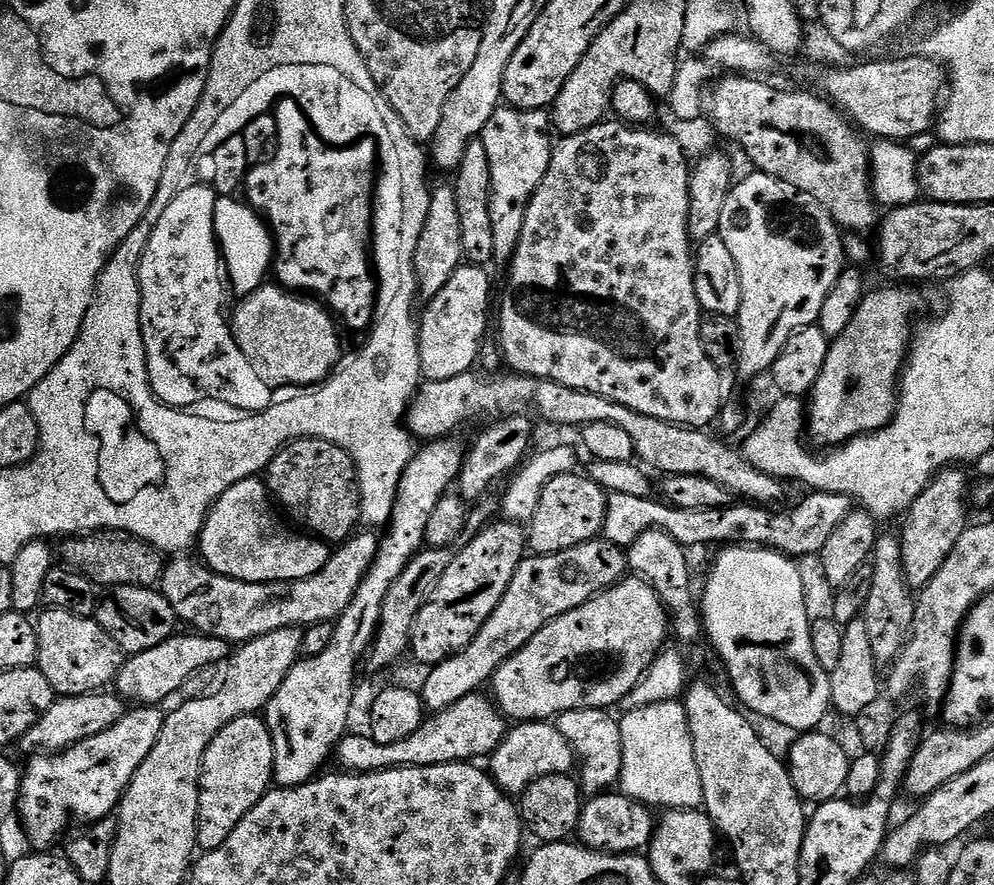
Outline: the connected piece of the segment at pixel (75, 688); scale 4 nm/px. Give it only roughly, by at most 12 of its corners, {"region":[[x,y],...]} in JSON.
{"region":[[95,618],[35,621],[36,664],[57,697],[115,681],[126,656]]}

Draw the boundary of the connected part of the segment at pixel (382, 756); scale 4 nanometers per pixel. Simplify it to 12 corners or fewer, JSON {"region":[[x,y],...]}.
{"region":[[480,692],[399,742],[345,735],[345,773],[491,757],[508,724]]}

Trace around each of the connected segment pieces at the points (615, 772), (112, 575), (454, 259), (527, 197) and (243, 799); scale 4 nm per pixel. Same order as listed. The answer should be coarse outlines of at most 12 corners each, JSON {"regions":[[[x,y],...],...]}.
{"regions":[[[602,708],[555,717],[570,742],[585,797],[615,789],[620,720]],[[129,532],[69,536],[65,565],[105,589],[159,585],[165,553]],[[451,183],[431,189],[414,250],[421,301],[465,263]],[[501,106],[490,158],[494,260],[516,253],[550,166],[549,113]],[[234,718],[200,767],[196,846],[213,852],[273,787],[267,719]]]}

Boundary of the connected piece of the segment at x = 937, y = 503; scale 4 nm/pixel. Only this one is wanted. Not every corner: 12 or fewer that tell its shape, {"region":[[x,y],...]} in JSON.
{"region":[[963,467],[942,469],[898,529],[909,588],[926,587],[969,527]]}

